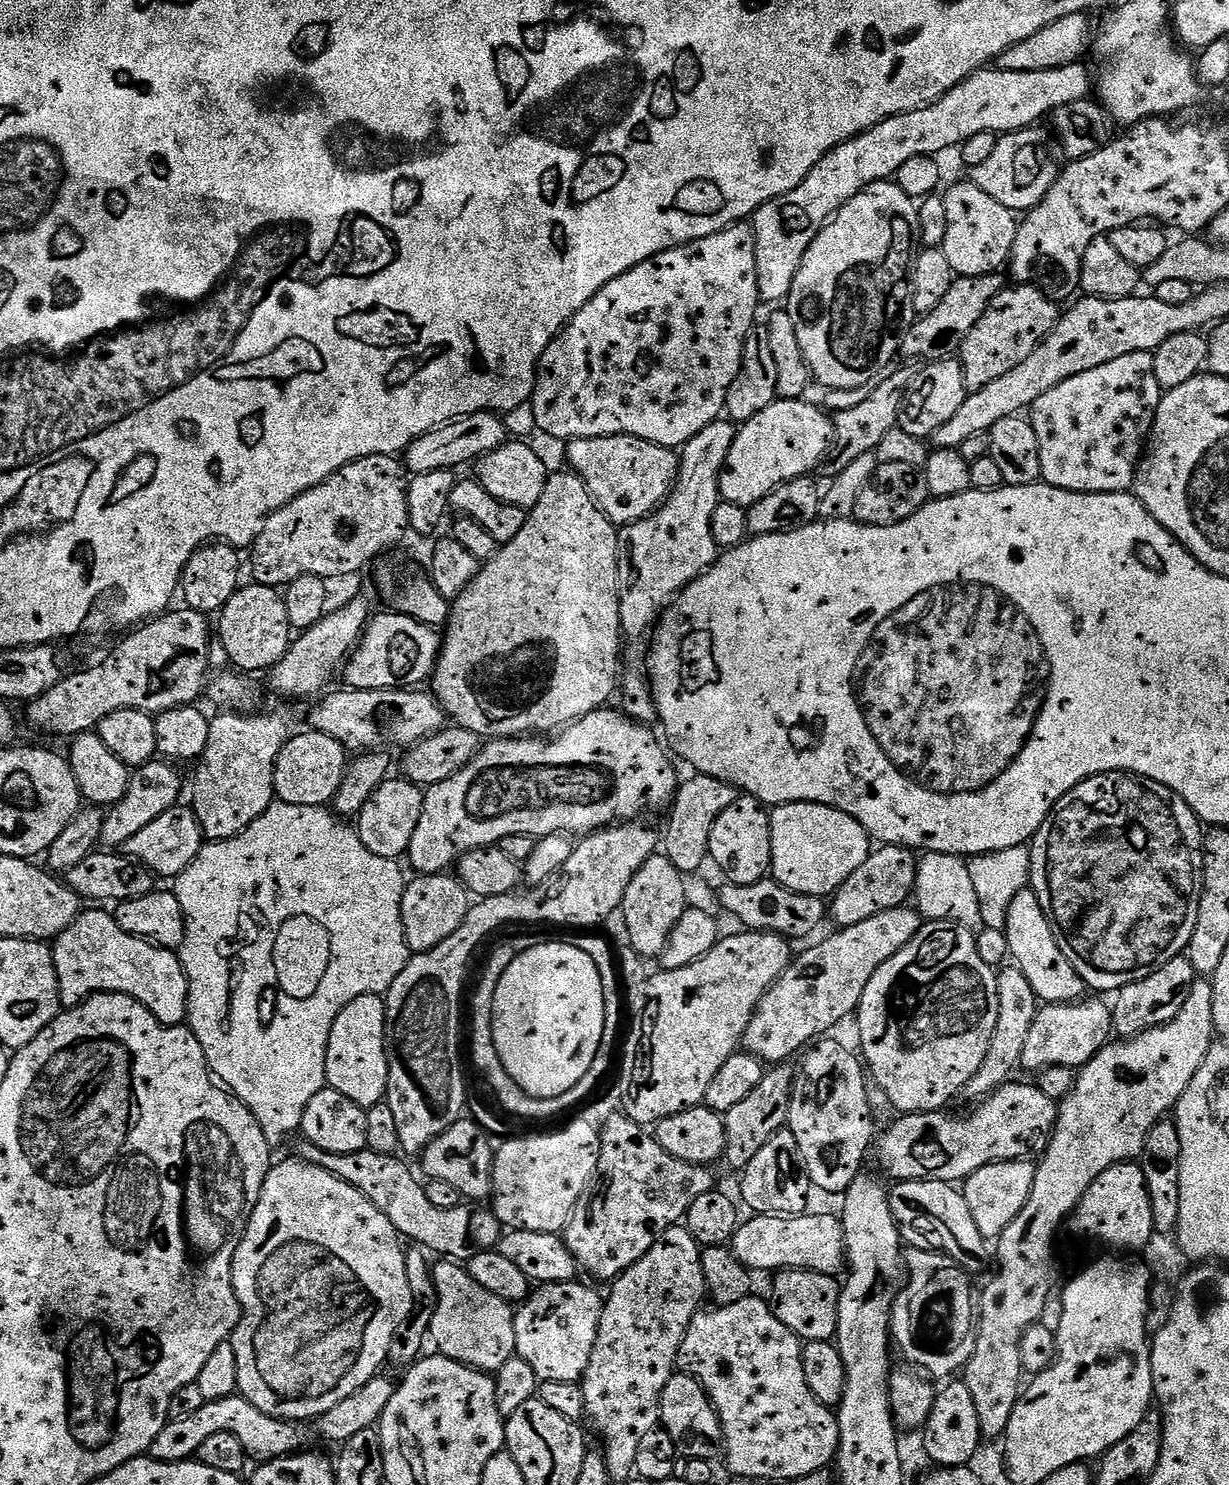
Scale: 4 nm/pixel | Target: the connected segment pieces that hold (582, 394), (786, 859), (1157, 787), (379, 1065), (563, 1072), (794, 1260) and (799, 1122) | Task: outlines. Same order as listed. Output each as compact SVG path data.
M741 222L731 224L706 238L691 240L683 248L666 250L634 266L634 270L626 270L626 274L614 278L614 282L606 282L606 286L602 286L602 290L598 290L598 294L594 294L594 298L590 298L590 302L586 302L586 306L582 306L582 310L578 310L571 322L552 339L550 346L546 346L539 364L536 365L536 385L530 403L537 429L556 440L564 440L563 442L599 436L633 436L663 448L683 448L686 442L690 442L690 438L694 438L694 434L706 430L710 422L721 419L726 394L738 370L744 365L744 343L757 323L756 307L761 307L762 304L758 290L759 277L756 235L751 223Z
M778 804L771 809L772 867L771 875L784 888L798 894L828 898L866 862L874 844L862 825L837 808L825 804Z
M1105 772L1103 776L1092 776L1082 781L1074 790L1067 792L1046 818L1046 822L1038 829L1030 841L1032 850L1032 878L1030 887L1036 893L1038 902L1050 909L1050 919L1056 930L1056 941L1066 954L1066 958L1078 970L1089 989L1097 988L1100 992L1115 993L1128 984L1138 982L1154 970L1166 966L1175 956L1185 955L1188 943L1194 934L1194 926L1198 922L1198 906L1204 889L1204 838L1206 832L1201 820L1192 812L1192 807L1181 796L1174 794L1166 786L1148 780L1144 776L1133 776L1123 772Z
M369 994L354 998L346 1010L338 1014L334 1026L330 1030L330 1042L326 1046L326 1078L327 1087L338 1090L338 1094L346 1094L350 1102L358 1102L365 1110L385 1099L388 1090L388 1051L384 1035L386 1034L386 1000L383 995Z
M552 940L549 944L536 944L533 948L517 951L514 962L494 990L492 1003L492 1033L498 1058L506 1066L506 1074L526 1090L526 1094L536 1102L553 1102L559 1096L567 1097L582 1078L594 1066L594 1058L602 1046L602 1034L606 1022L604 987L594 958L580 948L579 943L559 944Z
M756 1214L736 1230L731 1249L753 1273L775 1274L789 1268L805 1268L818 1274L839 1277L846 1268L844 1221L836 1216L773 1216Z
M832 1038L821 1039L807 1049L808 1057L800 1073L795 1073L786 1128L798 1138L798 1150L802 1150L813 1189L843 1194L861 1175L864 1155L874 1144L872 1104L868 1101L870 1080L855 1051L828 1039Z

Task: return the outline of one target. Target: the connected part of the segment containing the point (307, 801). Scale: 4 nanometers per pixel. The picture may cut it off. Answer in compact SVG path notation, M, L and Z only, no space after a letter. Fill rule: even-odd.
M307 730L301 736L293 735L282 746L274 766L275 799L294 806L328 806L336 799L338 786L342 786L344 769L350 760L344 745L324 732Z

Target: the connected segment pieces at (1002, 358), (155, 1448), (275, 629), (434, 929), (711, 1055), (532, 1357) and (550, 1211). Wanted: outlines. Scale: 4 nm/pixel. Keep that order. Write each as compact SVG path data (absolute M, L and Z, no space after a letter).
M1035 283L1016 284L1005 287L1004 291L990 302L988 312L978 318L978 326L966 334L960 344L958 359L964 371L964 381L969 392L977 392L1002 374L1010 374L1018 362L1026 362L1030 354L1054 330L1060 321L1062 308L1051 295L1048 296L1040 288L1035 288Z
M237 1394L230 1398L207 1401L202 1406L202 1410L197 1410L196 1413L190 1414L190 1418L169 1419L168 1425L162 1430L162 1434L158 1434L158 1438L154 1438L150 1456L153 1460L161 1460L167 1464L188 1462L195 1457L198 1446L202 1446L202 1442L206 1442L206 1438L210 1438L213 1434L229 1432L234 1434L234 1438L238 1438L238 1442L242 1442L242 1446L248 1451L249 1457L256 1458L256 1456L261 1456L259 1459L267 1462L269 1460L277 1460L279 1456L290 1456L299 1453L305 1447L304 1432L300 1428L303 1427L299 1423L279 1420L270 1414L262 1414L262 1410L258 1410L258 1406L254 1406L250 1401L245 1400L243 1396Z
M255 582L245 583L236 591L234 598L230 598L218 614L218 620L218 637L226 646L230 665L245 674L267 673L275 668L288 653L288 645L294 639L292 623L286 618L283 595L277 589Z
M452 874L417 875L412 879L407 881L402 898L402 926L409 953L415 954L434 950L438 942L446 942L446 938L462 926L470 907L470 893L463 882Z
M740 930L737 936L725 935L710 950L710 954L702 954L698 962L690 962L690 966L682 966L678 970L657 971L657 976L652 976L648 980L648 1001L644 1004L644 1013L640 1016L640 1025L636 1028L636 1041L631 1041L626 1055L622 1061L622 1080L624 1084L624 1105L622 1111L624 1115L629 1116L634 1122L645 1126L655 1126L661 1120L670 1118L679 1112L685 1112L687 1108L699 1108L704 1104L704 1095L710 1087L710 1082L714 1082L714 1074L722 1070L722 1065L726 1063L726 1058L730 1058L741 1047L744 1031L748 1028L748 1023L752 1020L752 1015L756 1012L756 1007L760 1004L760 999L765 996L773 986L776 985L780 976L788 969L789 964L794 959L794 951L787 939L779 936L777 932L753 932L751 930Z
M569 1282L567 1284L542 1284L539 1285L515 1309L514 1318L514 1342L516 1343L516 1355L530 1362L534 1374L543 1382L580 1382L584 1379L586 1366L590 1366L590 1354L594 1354L594 1342L598 1338L598 1326L602 1322L604 1305L603 1295L599 1296L592 1288L587 1288L581 1282Z
M576 1120L561 1132L549 1136L528 1136L525 1140L508 1140L497 1147L492 1162L492 1194L490 1207L505 1229L530 1230L531 1232L563 1233L568 1219L576 1209L581 1196L593 1183L600 1157L600 1129L588 1120Z

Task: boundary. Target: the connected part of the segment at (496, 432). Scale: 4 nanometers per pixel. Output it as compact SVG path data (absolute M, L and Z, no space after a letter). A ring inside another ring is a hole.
M475 412L422 434L422 438L415 440L403 453L402 463L412 474L430 474L430 470L460 470L463 464L471 465L481 456L509 443L509 440L508 430L497 413Z

